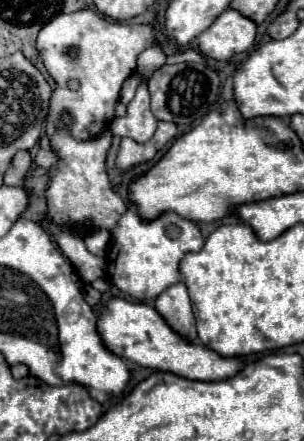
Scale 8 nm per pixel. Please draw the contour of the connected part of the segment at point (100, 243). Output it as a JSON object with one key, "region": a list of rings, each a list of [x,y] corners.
{"region":[[[93,231],[93,233],[89,233],[83,241],[85,241],[87,249],[89,249],[93,255],[105,257],[105,253],[107,253],[107,249],[109,249],[109,245],[111,245],[111,233],[109,233],[109,231]]]}

